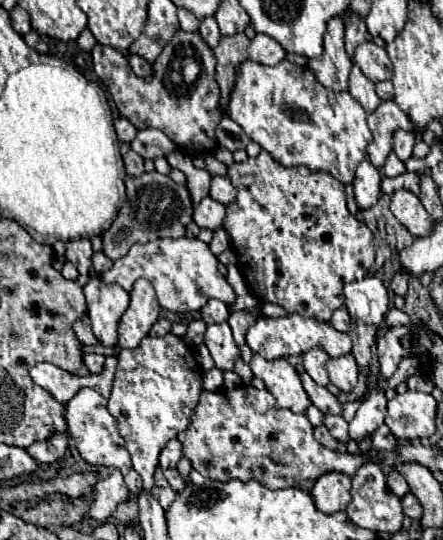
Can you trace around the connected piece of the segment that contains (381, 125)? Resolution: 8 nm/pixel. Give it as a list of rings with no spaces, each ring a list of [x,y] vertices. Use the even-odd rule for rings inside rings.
[[[385,100],[375,112],[369,114],[367,122],[373,132],[373,140],[367,144],[367,158],[377,170],[381,170],[393,146],[393,132],[399,128],[415,132],[415,126],[393,100]]]

